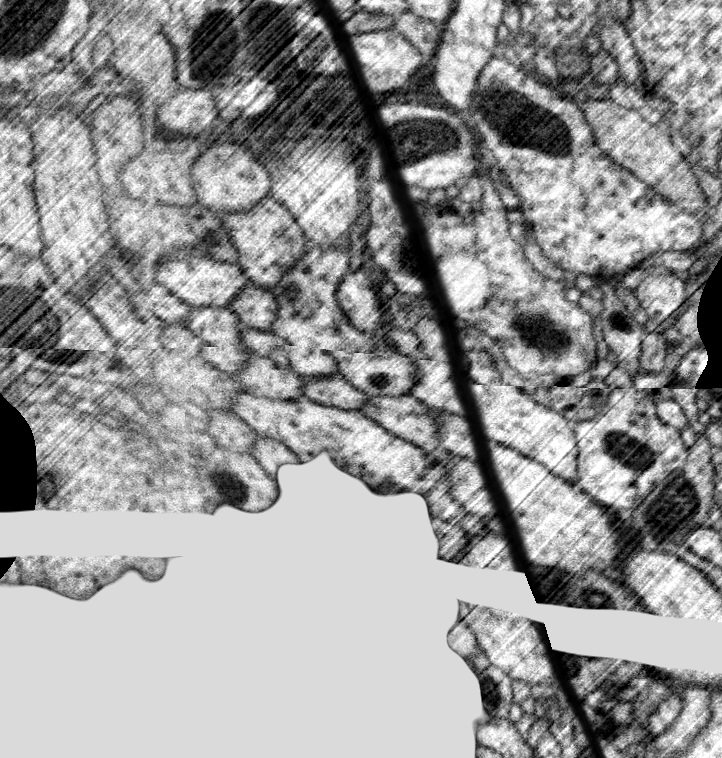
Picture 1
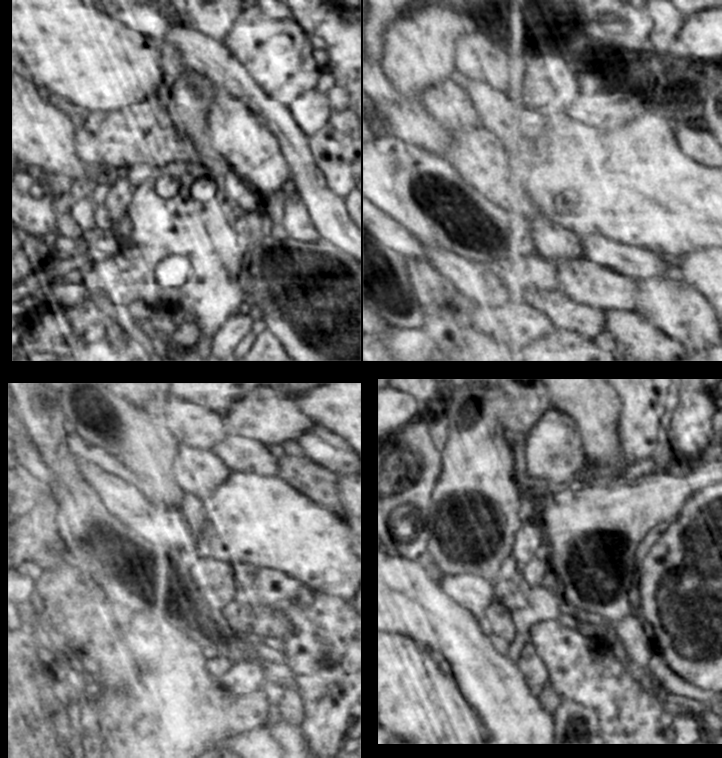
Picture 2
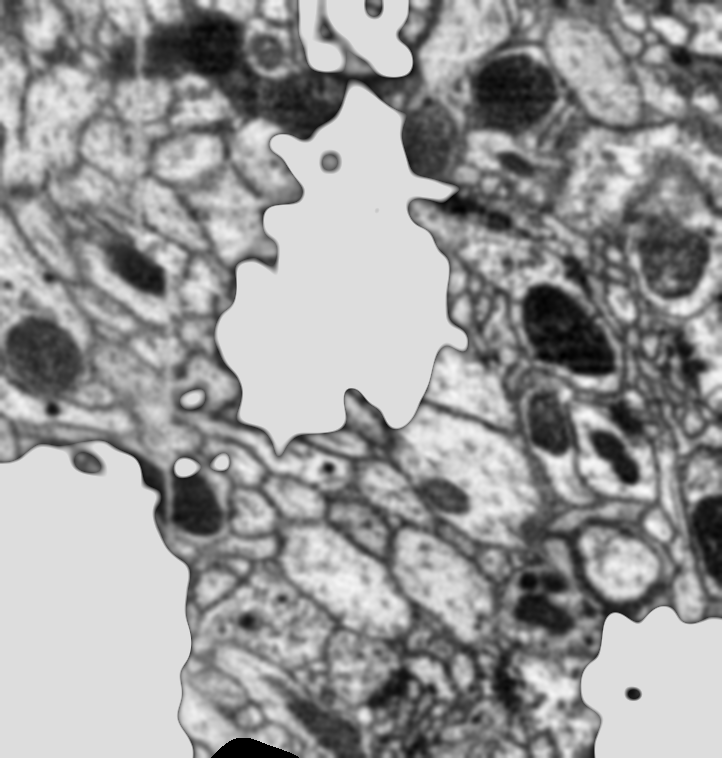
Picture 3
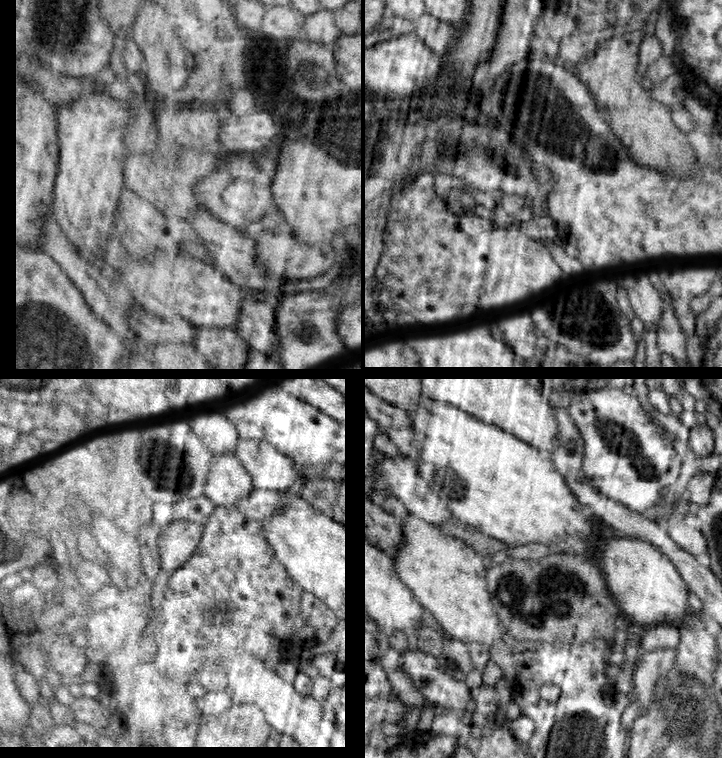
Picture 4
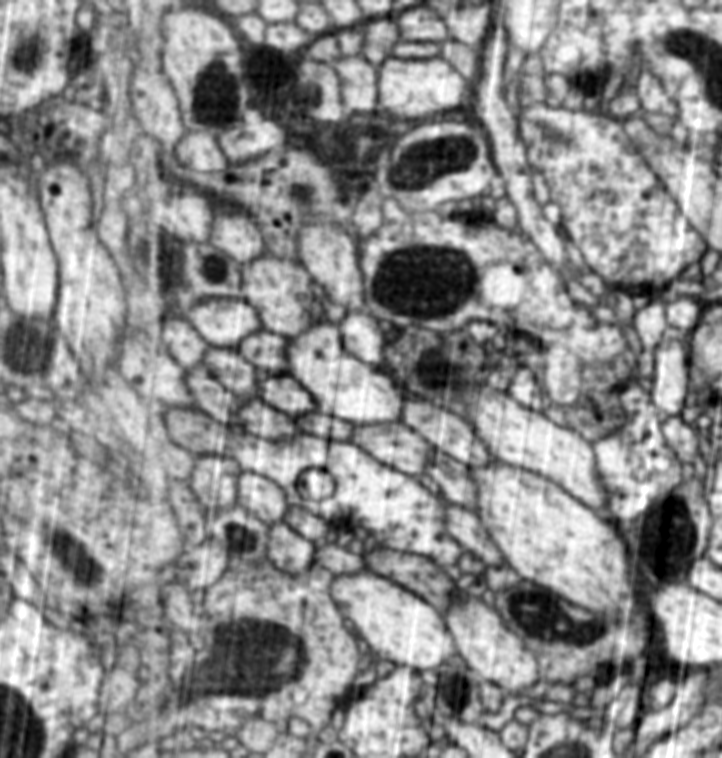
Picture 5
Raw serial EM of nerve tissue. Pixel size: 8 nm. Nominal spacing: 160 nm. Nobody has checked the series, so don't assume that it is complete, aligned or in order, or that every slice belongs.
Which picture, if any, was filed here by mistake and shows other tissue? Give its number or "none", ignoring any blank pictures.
none

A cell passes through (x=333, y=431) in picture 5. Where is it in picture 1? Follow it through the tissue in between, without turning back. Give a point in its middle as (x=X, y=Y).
(x=332, y=390)

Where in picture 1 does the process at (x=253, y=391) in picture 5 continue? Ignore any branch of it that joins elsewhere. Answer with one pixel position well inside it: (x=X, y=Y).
(x=220, y=326)

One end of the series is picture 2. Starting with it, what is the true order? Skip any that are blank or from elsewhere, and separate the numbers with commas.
2, 3, 4, 1, 5

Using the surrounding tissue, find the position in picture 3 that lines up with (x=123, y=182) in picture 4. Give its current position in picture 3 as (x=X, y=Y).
(x=90, y=171)

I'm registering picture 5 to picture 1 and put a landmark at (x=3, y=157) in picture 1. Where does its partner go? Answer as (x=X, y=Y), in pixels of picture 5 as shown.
(x=13, y=177)

